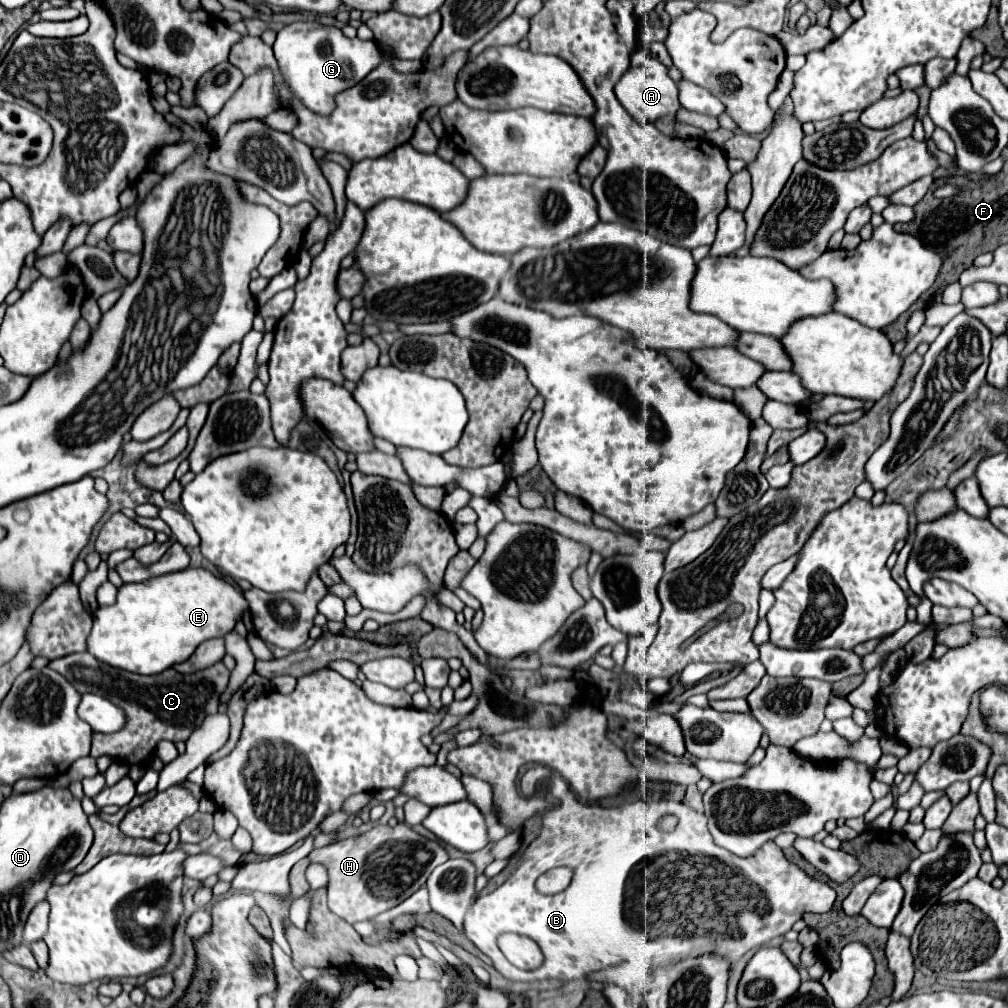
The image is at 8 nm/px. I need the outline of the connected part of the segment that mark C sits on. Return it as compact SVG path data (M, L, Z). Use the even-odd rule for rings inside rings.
M83 652L57 658L47 666L65 676L77 688L77 692L99 694L109 702L121 706L121 710L127 716L127 724L125 728L121 728L121 732L93 734L91 756L99 758L105 754L115 760L123 760L125 764L139 766L147 764L145 760L153 756L157 742L185 742L207 714L217 712L219 696L229 682L229 670L223 662L217 662L193 674L179 674L173 668L169 668L155 676L141 676L133 672L121 672L119 668L109 668L109 664L101 664L99 660L93 660L89 652Z

